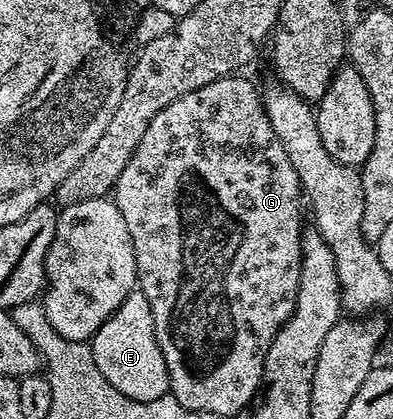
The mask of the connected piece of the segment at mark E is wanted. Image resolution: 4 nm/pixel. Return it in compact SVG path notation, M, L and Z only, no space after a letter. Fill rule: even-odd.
M135 291L123 299L116 311L99 327L99 331L91 338L95 367L103 371L103 379L115 387L115 391L123 391L127 399L136 401L154 401L169 393L169 376L167 363L163 359L163 351L159 351L159 343L155 339L155 323L151 319L151 303L147 303L147 295Z

